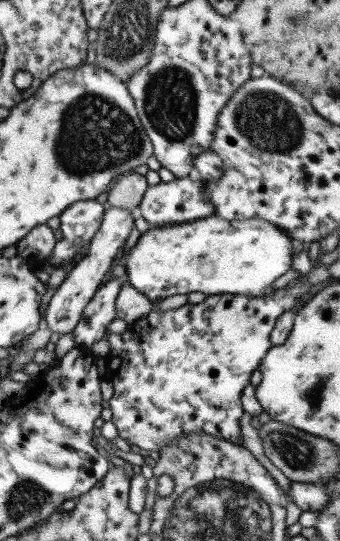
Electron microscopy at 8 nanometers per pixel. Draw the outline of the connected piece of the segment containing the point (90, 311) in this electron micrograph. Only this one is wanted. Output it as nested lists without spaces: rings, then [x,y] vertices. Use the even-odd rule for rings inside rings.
[[[126,275],[120,278],[110,276],[110,280],[96,289],[72,331],[74,347],[88,350],[95,341],[104,337],[106,326],[114,319],[116,295],[122,285],[128,284]]]

